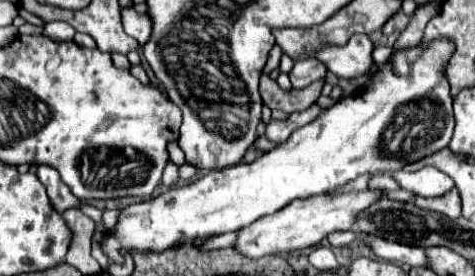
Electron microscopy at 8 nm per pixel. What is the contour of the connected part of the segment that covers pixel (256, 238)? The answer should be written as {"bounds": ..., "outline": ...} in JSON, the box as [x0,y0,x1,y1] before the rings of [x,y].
{"bounds":[236,190,384,258],"outline":[[[362,190],[362,192],[338,192],[338,194],[322,194],[316,198],[304,198],[290,202],[284,206],[284,210],[278,210],[276,214],[268,214],[264,218],[258,218],[252,222],[252,226],[246,226],[238,232],[238,242],[236,248],[246,256],[246,258],[260,258],[266,254],[278,254],[278,252],[292,252],[292,250],[302,250],[320,244],[328,234],[340,232],[340,230],[350,230],[360,212],[364,212],[368,206],[372,206],[376,200],[384,198],[382,192],[374,190]]]}

